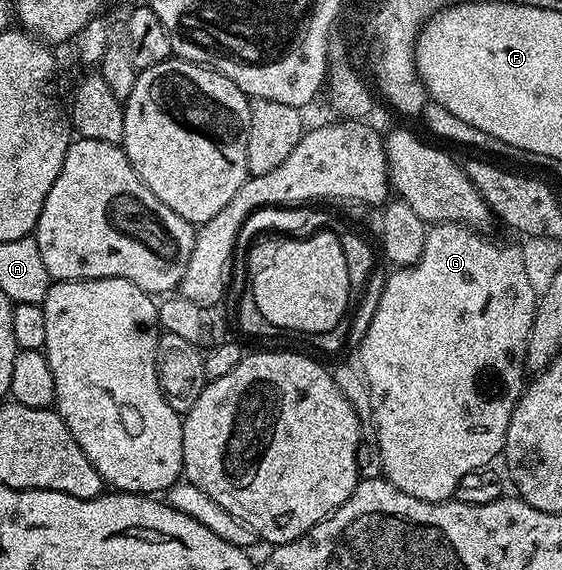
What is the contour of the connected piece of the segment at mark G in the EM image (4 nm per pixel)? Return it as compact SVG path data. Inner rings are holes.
M439 222L431 225L424 240L424 252L420 260L416 260L416 264L395 269L385 275L386 282L375 315L368 324L367 334L356 346L359 358L357 361L360 363L362 376L366 379L372 400L374 427L378 430L382 477L396 488L400 488L400 492L408 492L408 496L416 496L416 500L421 502L444 502L453 499L456 484L460 484L461 478L467 472L489 467L493 463L490 461L505 451L508 424L524 389L522 374L527 373L526 349L530 330L534 327L534 313L538 307L539 295L534 294L527 273L524 272L521 249L517 245L505 246L502 242L493 242L482 234L485 233L460 222Z

